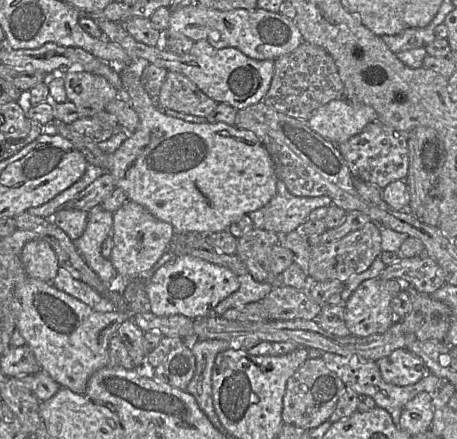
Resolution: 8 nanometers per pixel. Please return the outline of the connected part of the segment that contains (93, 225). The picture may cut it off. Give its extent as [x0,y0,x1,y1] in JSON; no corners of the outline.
[74,204,119,286]

